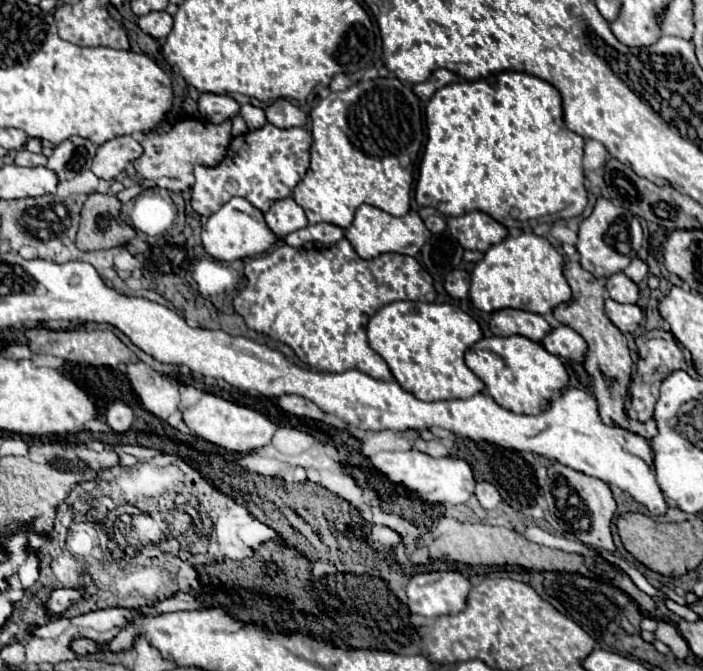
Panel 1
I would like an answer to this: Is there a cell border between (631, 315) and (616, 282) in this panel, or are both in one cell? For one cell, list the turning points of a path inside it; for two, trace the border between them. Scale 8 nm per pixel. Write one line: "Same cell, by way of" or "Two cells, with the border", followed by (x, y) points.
Two cells, with the border (606, 297), (612, 298), (614, 301), (617, 301), (618, 303), (637, 305)

